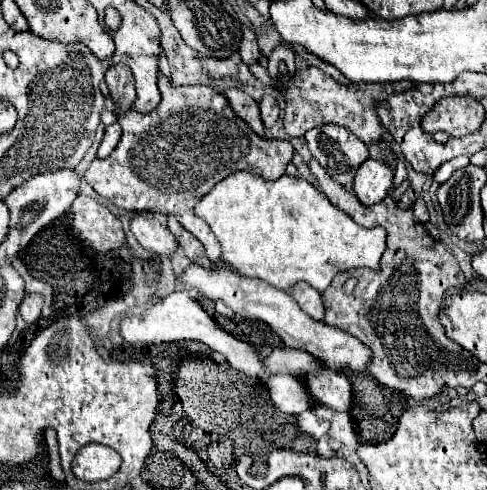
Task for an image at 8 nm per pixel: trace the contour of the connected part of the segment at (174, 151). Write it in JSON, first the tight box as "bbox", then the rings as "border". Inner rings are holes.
{"bbox":[85,64,293,262],"border":[[[115,64],[107,70],[105,82],[111,90],[111,100],[117,106],[117,122],[123,128],[123,136],[113,150],[111,156],[105,160],[95,158],[91,166],[85,172],[85,180],[95,188],[95,192],[109,202],[113,202],[117,208],[123,210],[153,210],[153,212],[163,212],[163,214],[175,214],[175,218],[183,224],[185,230],[189,230],[203,246],[207,256],[217,262],[221,258],[221,248],[219,240],[195,212],[195,204],[223,178],[227,178],[233,172],[247,170],[251,174],[257,174],[265,180],[277,180],[281,174],[285,174],[285,166],[293,158],[293,146],[285,140],[267,140],[257,136],[249,124],[245,124],[239,118],[239,128],[237,128],[237,114],[229,106],[229,100],[221,94],[215,92],[209,86],[175,86],[167,76],[160,74],[158,77],[158,88],[161,92],[161,106],[157,106],[151,114],[137,114],[133,112],[133,100],[135,100],[135,80],[133,74],[125,64]]]}

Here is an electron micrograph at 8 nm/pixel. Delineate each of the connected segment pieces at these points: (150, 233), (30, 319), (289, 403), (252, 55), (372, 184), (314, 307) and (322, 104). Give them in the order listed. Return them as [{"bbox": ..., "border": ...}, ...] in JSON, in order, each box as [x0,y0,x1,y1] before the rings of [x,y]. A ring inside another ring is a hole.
[{"bbox":[131,214,177,256],"border":[[[137,214],[131,220],[131,232],[135,234],[137,242],[149,250],[153,256],[171,256],[177,250],[175,236],[159,224],[151,214]]]},{"bbox":[19,292,43,324],"border":[[[31,292],[25,296],[25,300],[19,306],[19,314],[23,316],[23,320],[27,324],[33,324],[39,316],[41,316],[41,308],[43,308],[43,296],[37,292]]]},{"bbox":[267,376,309,416],"border":[[[273,376],[267,386],[277,410],[293,416],[309,410],[307,392],[293,376]]]},{"bbox":[239,28,261,66],"border":[[[249,28],[243,30],[243,40],[241,40],[241,46],[239,46],[239,54],[241,54],[241,58],[247,66],[257,64],[259,58],[261,58],[261,50],[257,46],[257,36]]]},{"bbox":[353,160,393,206],"border":[[[365,160],[353,180],[353,192],[363,206],[377,204],[393,184],[393,170],[379,160]]]},{"bbox":[289,282,325,320],"border":[[[301,282],[297,286],[293,286],[289,290],[289,294],[295,298],[295,302],[301,306],[301,310],[305,314],[309,314],[313,320],[323,320],[325,316],[325,306],[323,306],[323,300],[321,300],[321,294],[311,288],[309,284]]]},{"bbox":[285,68,413,146],"border":[[[309,68],[307,72],[297,72],[293,80],[285,80],[285,132],[293,138],[301,138],[309,128],[317,128],[323,124],[337,124],[347,130],[351,130],[359,140],[363,140],[367,146],[379,146],[381,134],[385,132],[383,124],[377,118],[375,104],[379,100],[385,100],[391,94],[409,90],[413,82],[383,82],[383,84],[339,84],[319,68]]]}]

